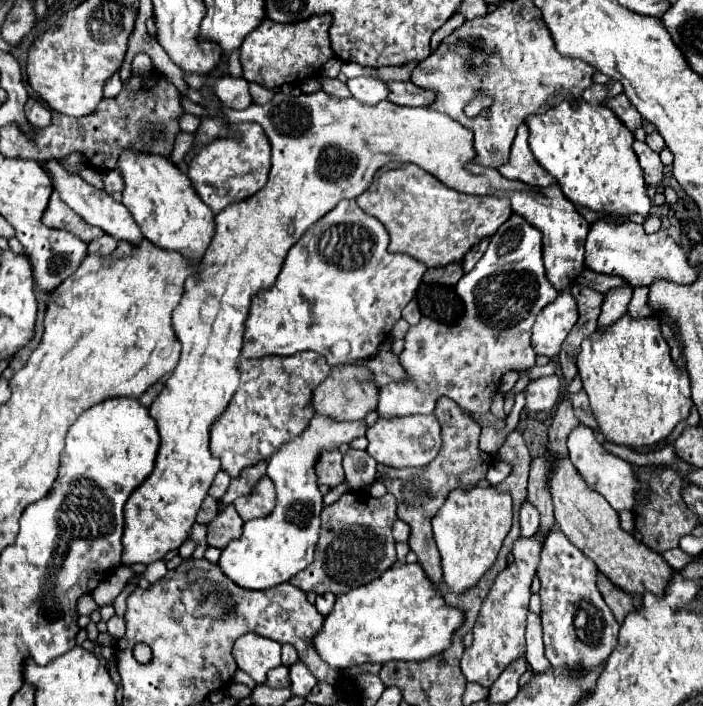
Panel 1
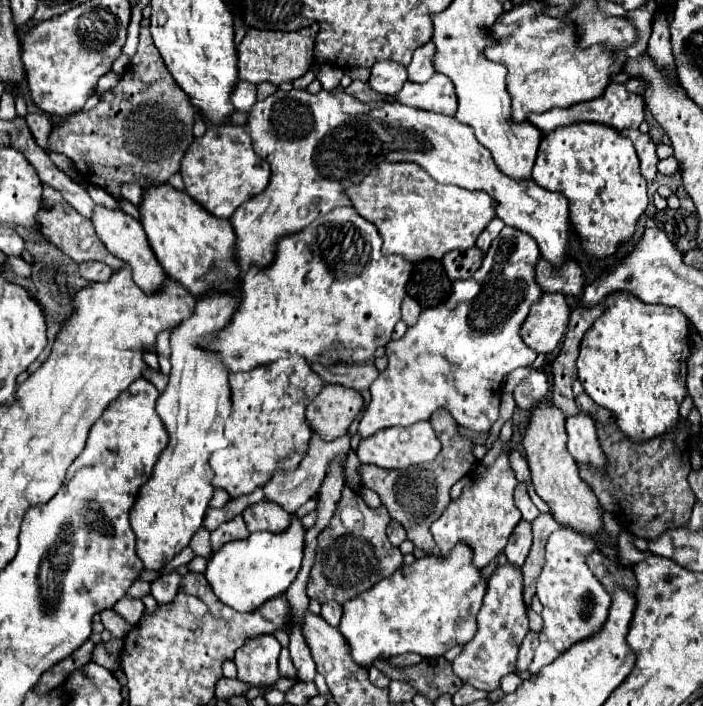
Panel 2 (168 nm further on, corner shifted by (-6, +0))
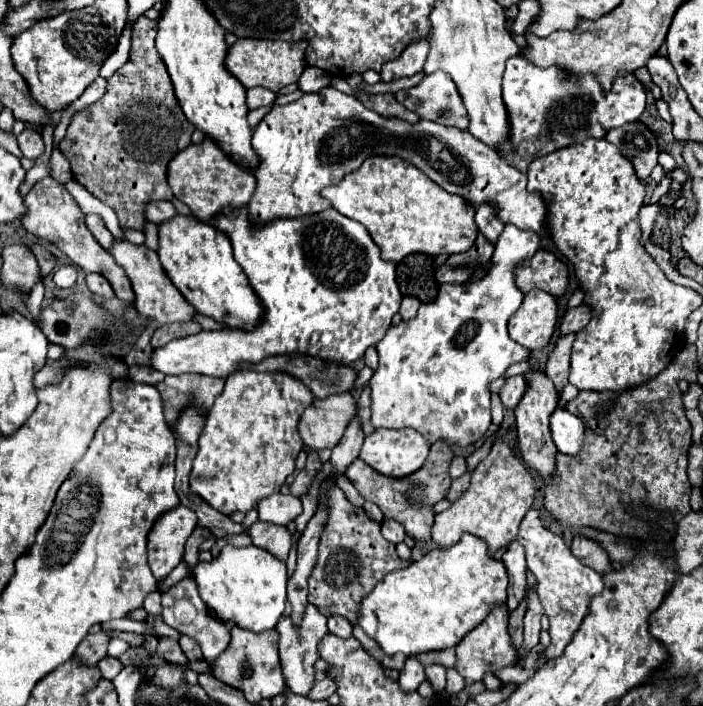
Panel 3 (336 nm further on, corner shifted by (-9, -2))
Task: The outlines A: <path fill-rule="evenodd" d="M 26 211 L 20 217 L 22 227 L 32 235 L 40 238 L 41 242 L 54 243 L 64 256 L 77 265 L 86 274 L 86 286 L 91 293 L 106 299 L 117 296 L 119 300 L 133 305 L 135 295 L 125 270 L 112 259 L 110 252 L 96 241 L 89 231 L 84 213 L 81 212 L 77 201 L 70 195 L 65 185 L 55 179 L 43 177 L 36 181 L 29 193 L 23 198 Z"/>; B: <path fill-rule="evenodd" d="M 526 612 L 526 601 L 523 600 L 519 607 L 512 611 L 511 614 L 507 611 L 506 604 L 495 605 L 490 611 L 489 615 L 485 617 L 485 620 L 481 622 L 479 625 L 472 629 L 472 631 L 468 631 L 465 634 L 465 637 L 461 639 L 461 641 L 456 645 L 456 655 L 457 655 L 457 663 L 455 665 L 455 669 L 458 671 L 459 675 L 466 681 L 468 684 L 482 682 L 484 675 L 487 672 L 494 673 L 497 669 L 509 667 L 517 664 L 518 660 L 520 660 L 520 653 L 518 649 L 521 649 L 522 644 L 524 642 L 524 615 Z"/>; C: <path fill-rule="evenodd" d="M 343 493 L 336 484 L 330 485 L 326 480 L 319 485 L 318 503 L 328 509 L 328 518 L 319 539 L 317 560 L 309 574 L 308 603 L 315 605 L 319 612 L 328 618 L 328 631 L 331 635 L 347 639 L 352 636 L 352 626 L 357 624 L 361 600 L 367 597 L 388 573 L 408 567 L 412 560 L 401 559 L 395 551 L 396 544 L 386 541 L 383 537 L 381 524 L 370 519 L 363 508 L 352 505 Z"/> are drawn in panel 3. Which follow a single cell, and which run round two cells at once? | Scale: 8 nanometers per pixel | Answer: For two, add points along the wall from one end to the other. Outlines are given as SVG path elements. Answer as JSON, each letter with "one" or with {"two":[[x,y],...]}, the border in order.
{"A":{"two":[[86,274],[98,272],[110,284],[115,295]]},"B":{"two":[[510,614],[508,616],[507,632],[511,642],[518,648]]},"C":{"two":[[328,618],[333,614],[338,614],[353,624]]}}

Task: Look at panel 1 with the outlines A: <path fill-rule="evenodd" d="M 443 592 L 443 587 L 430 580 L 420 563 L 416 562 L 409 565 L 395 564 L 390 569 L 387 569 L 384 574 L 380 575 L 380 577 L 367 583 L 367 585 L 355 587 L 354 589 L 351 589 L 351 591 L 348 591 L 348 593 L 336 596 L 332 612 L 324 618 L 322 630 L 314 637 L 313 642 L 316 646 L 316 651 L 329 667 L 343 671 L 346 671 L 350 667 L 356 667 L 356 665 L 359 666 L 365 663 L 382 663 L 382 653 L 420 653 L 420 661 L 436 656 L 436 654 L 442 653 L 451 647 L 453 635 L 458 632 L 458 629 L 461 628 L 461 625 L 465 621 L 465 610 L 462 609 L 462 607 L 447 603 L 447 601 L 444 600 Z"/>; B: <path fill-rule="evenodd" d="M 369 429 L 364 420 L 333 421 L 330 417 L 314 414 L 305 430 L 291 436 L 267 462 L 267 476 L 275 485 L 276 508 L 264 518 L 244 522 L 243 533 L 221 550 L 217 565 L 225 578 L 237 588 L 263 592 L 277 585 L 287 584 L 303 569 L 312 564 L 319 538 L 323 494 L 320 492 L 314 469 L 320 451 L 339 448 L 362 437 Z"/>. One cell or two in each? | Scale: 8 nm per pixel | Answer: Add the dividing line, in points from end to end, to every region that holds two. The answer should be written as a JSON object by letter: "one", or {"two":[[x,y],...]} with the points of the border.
{"A":"one","B":"one"}

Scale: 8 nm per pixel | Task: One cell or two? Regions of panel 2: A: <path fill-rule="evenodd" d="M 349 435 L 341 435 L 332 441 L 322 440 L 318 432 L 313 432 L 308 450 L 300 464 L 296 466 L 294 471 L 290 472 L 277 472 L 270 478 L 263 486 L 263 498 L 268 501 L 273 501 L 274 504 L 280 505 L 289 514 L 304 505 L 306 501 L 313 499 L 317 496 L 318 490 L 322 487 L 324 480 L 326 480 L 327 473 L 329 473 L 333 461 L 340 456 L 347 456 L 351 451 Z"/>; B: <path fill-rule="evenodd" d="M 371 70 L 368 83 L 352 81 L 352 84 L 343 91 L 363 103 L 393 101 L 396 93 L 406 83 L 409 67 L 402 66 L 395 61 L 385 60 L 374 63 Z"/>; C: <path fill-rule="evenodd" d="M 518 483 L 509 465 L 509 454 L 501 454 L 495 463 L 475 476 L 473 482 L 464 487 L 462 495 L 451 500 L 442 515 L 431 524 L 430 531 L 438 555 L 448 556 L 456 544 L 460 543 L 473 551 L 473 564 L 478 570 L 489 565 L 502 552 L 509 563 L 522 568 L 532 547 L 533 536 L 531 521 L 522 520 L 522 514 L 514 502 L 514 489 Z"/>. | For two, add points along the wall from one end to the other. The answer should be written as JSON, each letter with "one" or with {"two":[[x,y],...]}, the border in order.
{"A":"one","B":{"two":[[368,82],[375,92],[393,97]]},"C":{"two":[[521,519],[509,535],[503,549],[504,551]]}}

